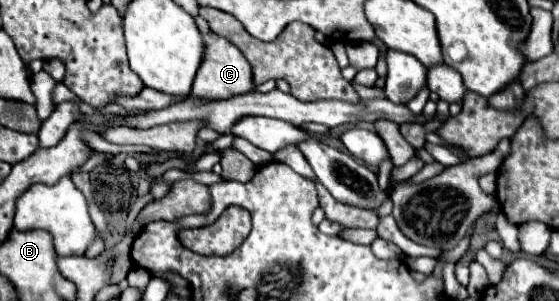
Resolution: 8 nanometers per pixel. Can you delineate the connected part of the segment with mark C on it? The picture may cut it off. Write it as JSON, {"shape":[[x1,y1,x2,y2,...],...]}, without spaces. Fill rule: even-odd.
{"shape":[[202,33,204,39,204,63,200,63,200,71,196,73,192,95,200,99,230,99,234,95,250,93,254,89,252,83,252,69,246,57,234,47,228,39,216,35,216,33]]}

